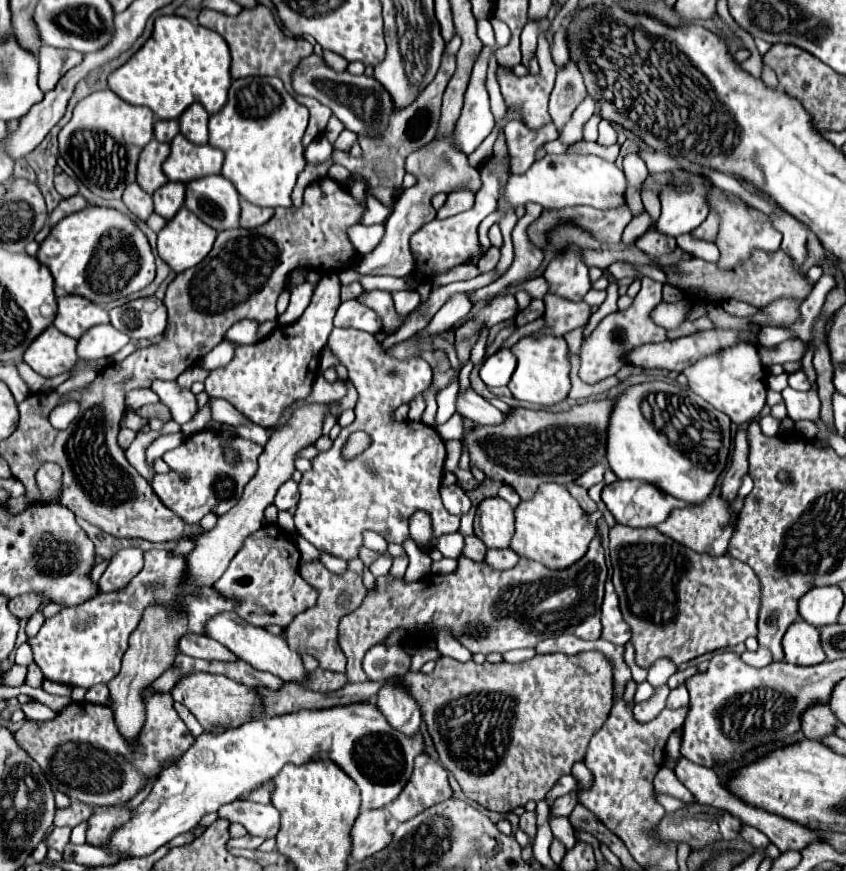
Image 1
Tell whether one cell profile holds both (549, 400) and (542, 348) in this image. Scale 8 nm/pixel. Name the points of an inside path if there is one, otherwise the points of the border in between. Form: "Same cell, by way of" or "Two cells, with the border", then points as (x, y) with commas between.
Same cell, by way of (541, 374)

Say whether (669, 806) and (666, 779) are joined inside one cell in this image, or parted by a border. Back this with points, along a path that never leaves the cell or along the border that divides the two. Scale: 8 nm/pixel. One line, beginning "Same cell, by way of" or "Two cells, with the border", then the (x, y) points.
Two cells, with the border (655, 791), (657, 793), (664, 793), (666, 795), (670, 795), (671, 797), (680, 799), (687, 805)

